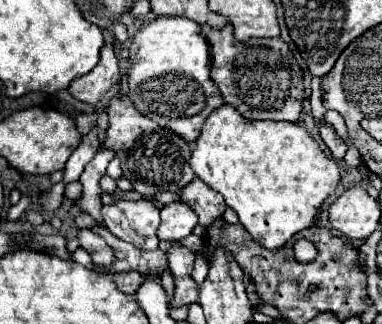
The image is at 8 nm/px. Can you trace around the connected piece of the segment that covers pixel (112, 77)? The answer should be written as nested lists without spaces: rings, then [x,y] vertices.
[[[105,43],[105,47],[101,49],[101,59],[97,67],[87,75],[77,77],[71,83],[69,93],[79,101],[91,103],[93,107],[97,107],[103,93],[109,91],[111,85],[117,83],[119,79],[121,79],[121,71],[119,71],[119,61],[113,53],[113,45]]]

